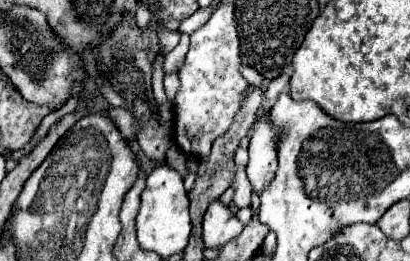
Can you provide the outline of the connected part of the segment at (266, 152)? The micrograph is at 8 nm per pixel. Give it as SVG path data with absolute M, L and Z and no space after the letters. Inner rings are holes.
M268 116L260 118L254 124L254 136L248 146L250 162L246 166L246 174L248 174L252 192L256 192L256 194L262 194L262 190L266 190L266 186L270 186L270 182L274 180L274 172L276 172L274 136L276 136L276 132L274 132Z

